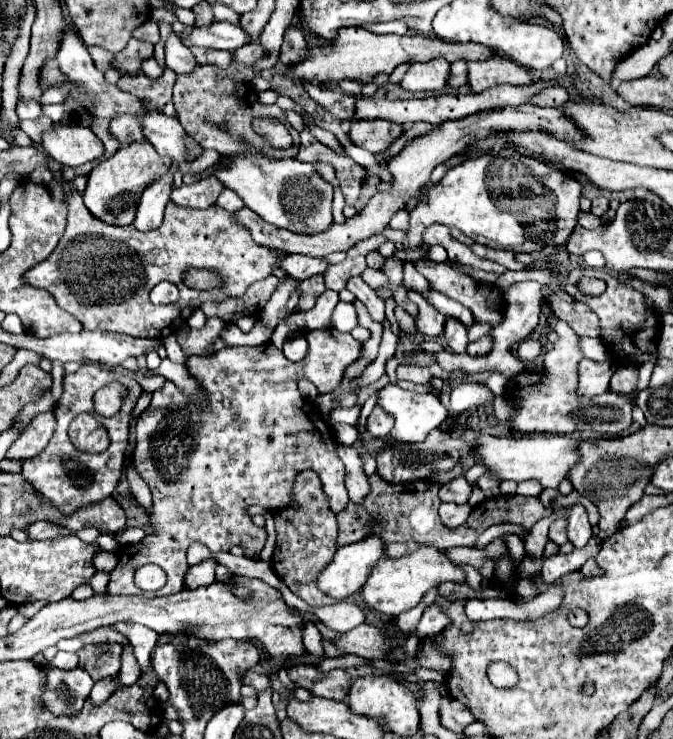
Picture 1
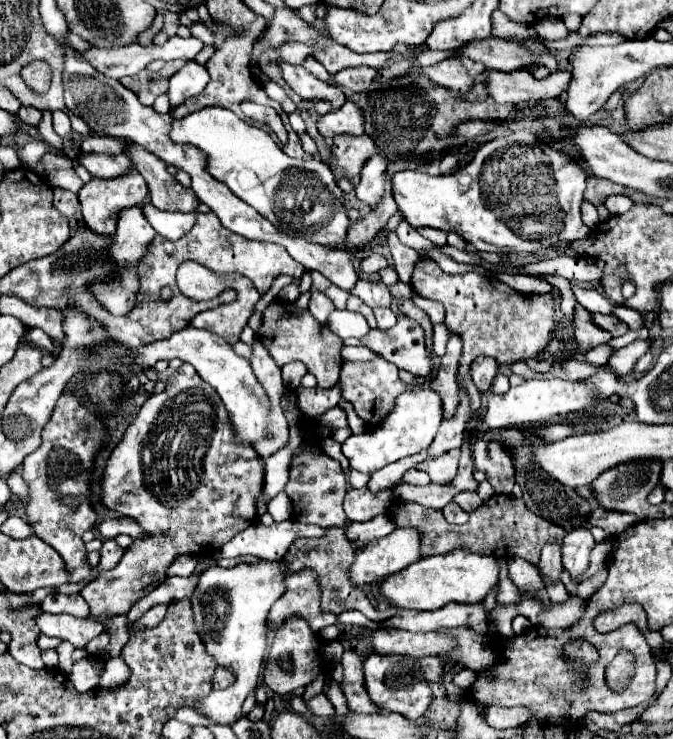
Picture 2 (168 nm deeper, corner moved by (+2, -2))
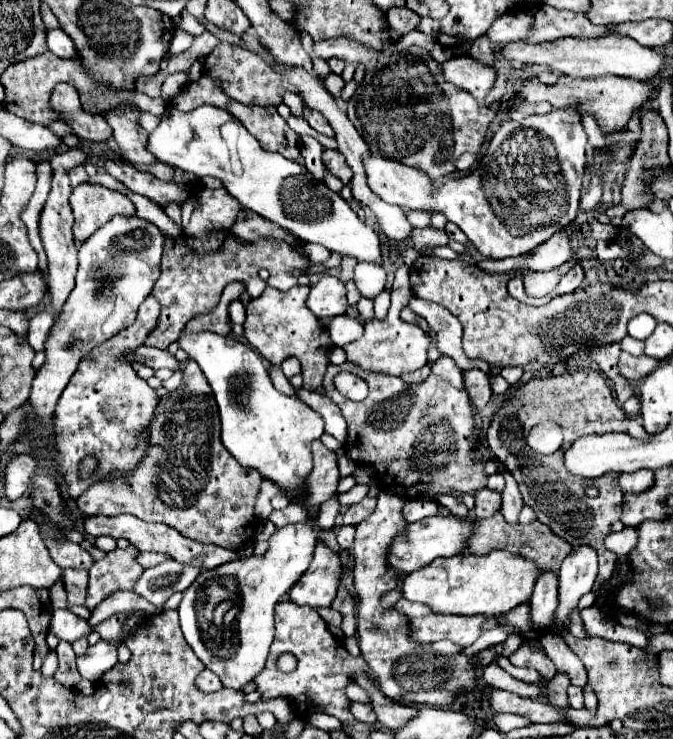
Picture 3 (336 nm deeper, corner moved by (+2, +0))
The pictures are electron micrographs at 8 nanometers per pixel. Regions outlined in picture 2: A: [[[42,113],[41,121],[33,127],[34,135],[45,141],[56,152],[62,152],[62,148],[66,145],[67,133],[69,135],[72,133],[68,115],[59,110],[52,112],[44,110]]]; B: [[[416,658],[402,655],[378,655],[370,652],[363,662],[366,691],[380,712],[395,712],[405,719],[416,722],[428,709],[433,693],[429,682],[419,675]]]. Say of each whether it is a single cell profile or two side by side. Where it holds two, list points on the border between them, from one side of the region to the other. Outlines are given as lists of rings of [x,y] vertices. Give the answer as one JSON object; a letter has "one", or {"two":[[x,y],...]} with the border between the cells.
{"A":{"two":[[52,112],[52,128],[65,139]]},"B":"one"}

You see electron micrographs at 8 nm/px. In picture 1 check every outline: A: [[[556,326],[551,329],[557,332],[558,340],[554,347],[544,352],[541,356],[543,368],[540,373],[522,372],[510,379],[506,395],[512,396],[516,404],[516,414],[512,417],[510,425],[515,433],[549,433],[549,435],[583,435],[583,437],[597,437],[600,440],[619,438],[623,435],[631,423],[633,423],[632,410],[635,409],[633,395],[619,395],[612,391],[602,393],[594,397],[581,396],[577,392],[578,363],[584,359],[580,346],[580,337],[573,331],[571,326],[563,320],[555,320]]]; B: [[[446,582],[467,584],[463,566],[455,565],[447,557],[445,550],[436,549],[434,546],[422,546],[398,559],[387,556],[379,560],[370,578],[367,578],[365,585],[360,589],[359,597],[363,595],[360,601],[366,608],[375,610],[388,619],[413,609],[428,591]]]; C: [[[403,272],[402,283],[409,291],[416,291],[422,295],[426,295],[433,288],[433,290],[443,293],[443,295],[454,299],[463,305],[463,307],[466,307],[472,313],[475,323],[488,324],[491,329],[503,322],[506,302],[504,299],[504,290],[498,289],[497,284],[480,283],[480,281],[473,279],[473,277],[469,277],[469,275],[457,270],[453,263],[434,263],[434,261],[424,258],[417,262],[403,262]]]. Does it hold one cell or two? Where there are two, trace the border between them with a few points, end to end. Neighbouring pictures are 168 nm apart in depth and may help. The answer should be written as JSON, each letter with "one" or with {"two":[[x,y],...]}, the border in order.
{"A":"one","B":"one","C":{"two":[[415,262],[414,267],[431,287]]}}

